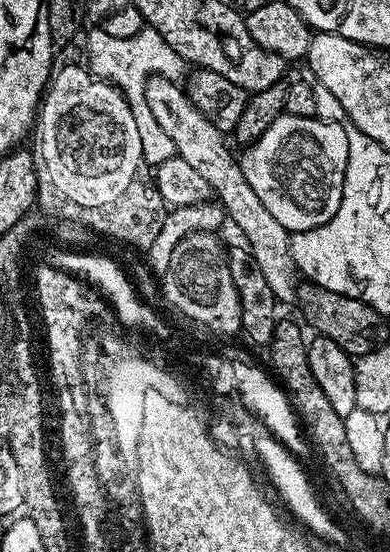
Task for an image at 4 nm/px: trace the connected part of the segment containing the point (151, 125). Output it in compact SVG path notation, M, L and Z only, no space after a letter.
M144 28L136 32L136 36L121 38L120 36L108 36L108 32L100 32L91 29L86 34L86 51L88 52L88 69L96 78L109 82L126 98L126 103L132 108L132 116L136 119L136 128L140 128L140 140L144 148L144 160L151 167L157 168L161 162L175 157L176 151L172 140L156 124L156 116L152 116L152 108L148 108L146 99L146 84L152 75L160 78L178 80L185 70L187 63L164 44L164 40L154 30Z

